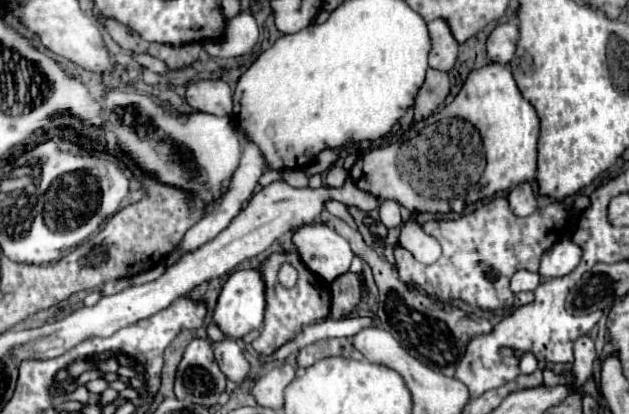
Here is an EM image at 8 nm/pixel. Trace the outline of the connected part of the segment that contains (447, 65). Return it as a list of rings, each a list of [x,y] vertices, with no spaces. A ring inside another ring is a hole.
[[[445,19],[431,21],[429,33],[431,33],[431,41],[433,41],[433,49],[429,53],[429,65],[439,71],[451,71],[457,61],[459,43],[455,41],[447,21]]]

